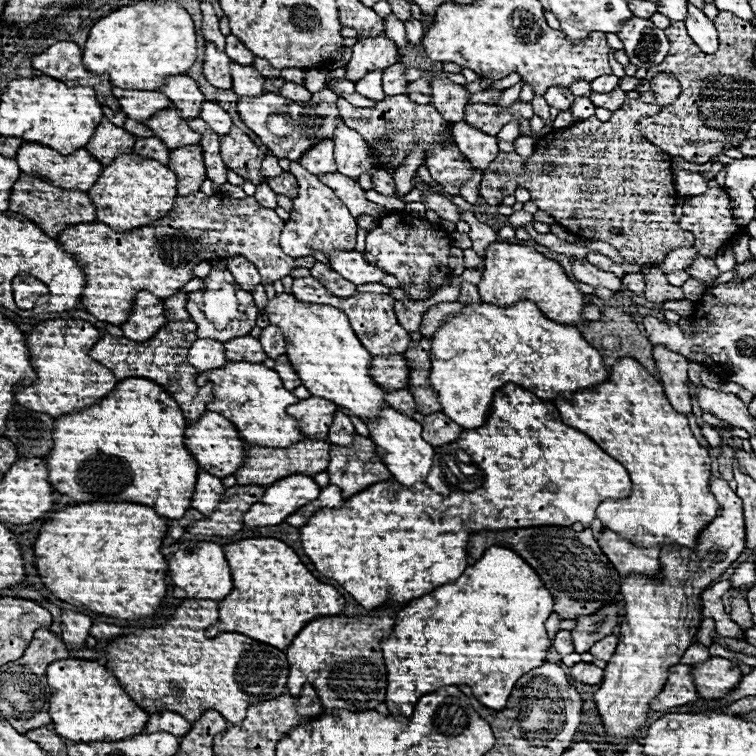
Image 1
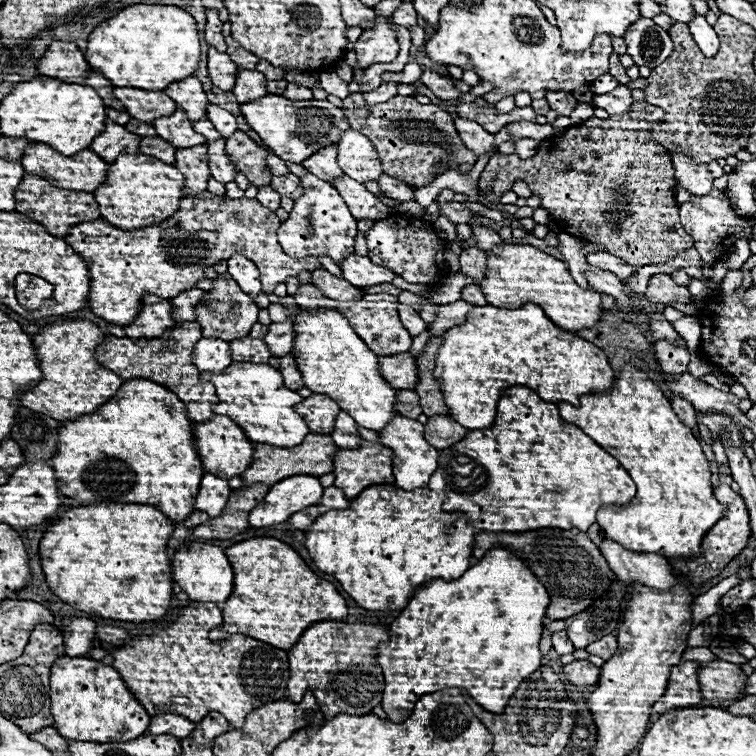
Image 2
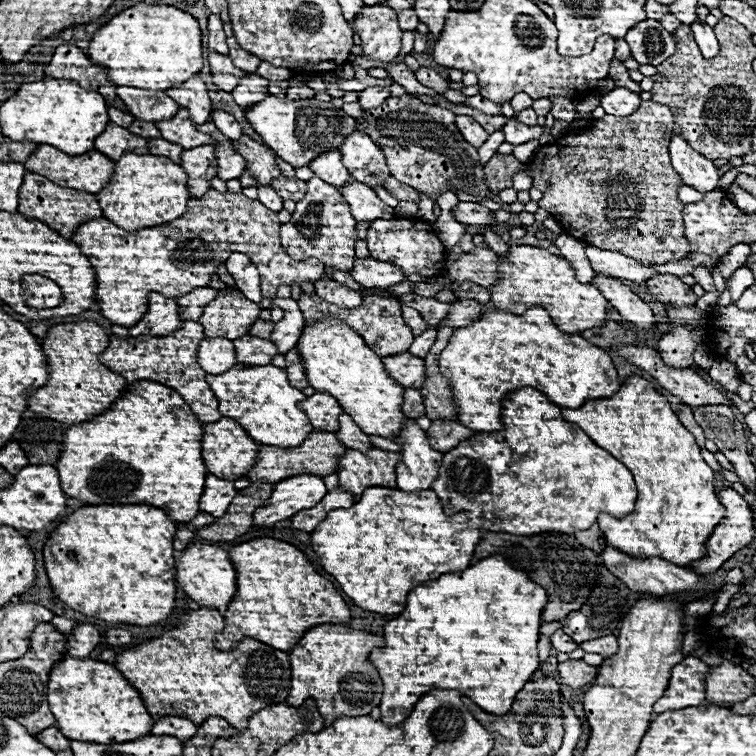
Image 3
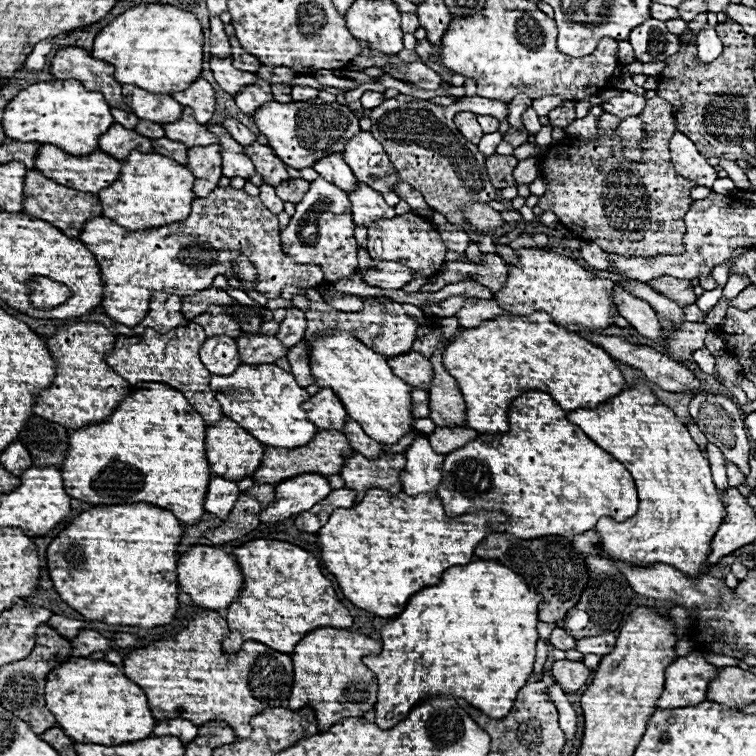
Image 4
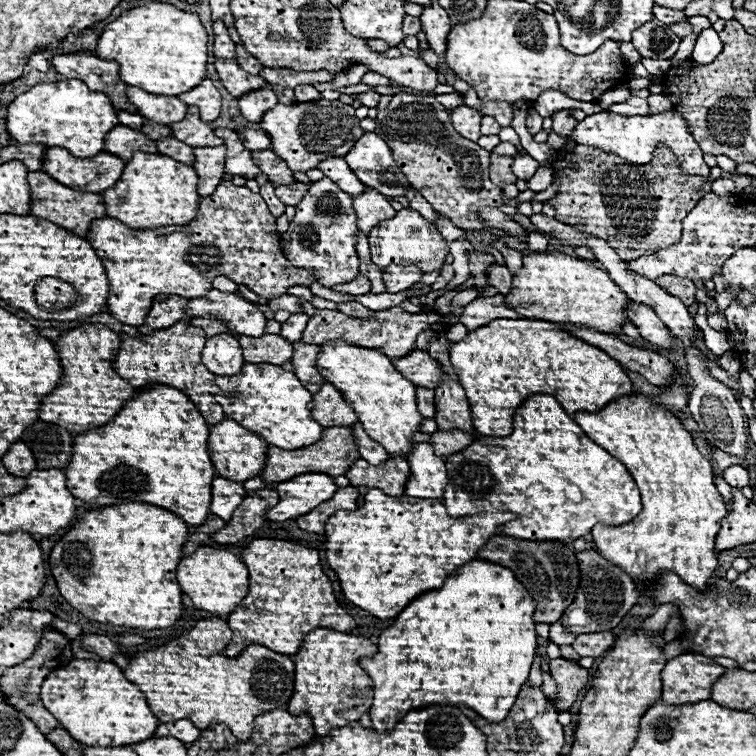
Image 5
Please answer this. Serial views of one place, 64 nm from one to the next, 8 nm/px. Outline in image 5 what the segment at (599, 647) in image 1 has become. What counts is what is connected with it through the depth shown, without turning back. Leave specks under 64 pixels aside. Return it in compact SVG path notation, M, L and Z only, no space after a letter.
M600 632L600 634L580 634L576 638L576 642L572 644L572 648L580 654L580 656L602 656L608 648L612 648L614 644L614 636L608 632Z

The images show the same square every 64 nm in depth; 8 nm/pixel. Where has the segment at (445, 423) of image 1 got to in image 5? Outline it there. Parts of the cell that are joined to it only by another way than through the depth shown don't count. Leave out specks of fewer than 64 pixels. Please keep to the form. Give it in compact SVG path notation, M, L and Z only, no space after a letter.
M436 430L432 434L434 454L448 458L450 454L456 454L456 452L464 450L466 446L470 446L472 440L474 440L474 436L466 434L462 430Z

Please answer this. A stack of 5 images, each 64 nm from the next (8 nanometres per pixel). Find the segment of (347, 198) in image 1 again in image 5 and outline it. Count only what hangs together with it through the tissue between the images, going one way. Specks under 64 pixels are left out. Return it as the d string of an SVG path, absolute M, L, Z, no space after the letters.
M368 190L354 198L356 214L358 214L358 226L364 234L370 234L372 228L376 228L380 222L394 218L396 210L390 206L388 198L376 190Z

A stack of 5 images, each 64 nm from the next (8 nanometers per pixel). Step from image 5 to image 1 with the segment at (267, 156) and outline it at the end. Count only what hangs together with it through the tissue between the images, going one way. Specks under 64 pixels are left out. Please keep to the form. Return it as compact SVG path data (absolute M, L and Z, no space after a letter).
M232 128L232 134L220 138L220 154L230 170L250 180L252 184L264 184L266 178L260 174L260 164L264 160L262 150L240 130Z

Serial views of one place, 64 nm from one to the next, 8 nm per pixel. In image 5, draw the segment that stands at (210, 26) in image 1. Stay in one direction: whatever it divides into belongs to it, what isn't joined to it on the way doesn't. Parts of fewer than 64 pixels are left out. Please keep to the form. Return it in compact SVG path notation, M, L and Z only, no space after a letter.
M214 22L214 56L224 60L236 58L236 44L230 40L224 22Z

